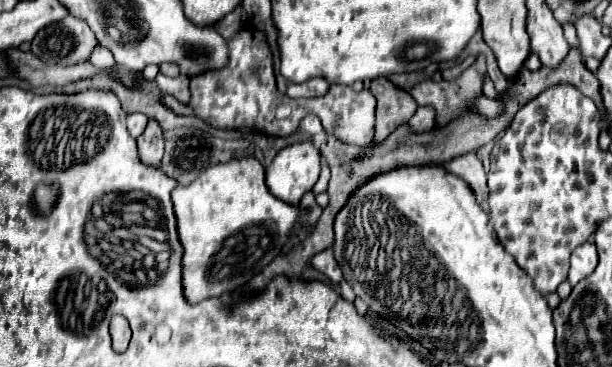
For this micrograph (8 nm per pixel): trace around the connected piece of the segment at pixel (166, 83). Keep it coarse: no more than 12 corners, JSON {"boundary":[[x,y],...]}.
{"boundary":[[158,74],[156,84],[186,104],[190,100],[188,78]]}

